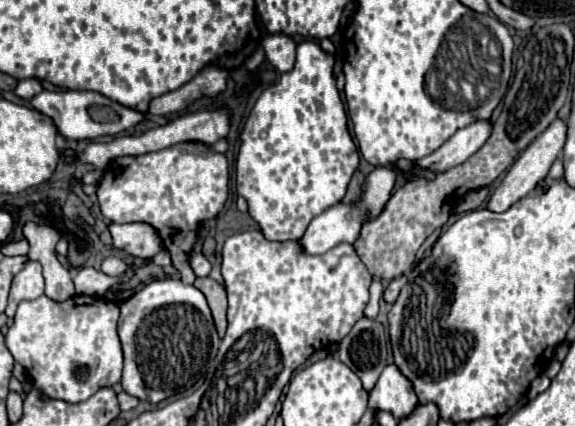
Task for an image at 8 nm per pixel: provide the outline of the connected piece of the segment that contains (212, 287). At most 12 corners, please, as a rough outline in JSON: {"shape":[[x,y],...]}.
{"shape":[[211,277],[195,287],[205,295],[217,333],[227,329],[227,293]]}

